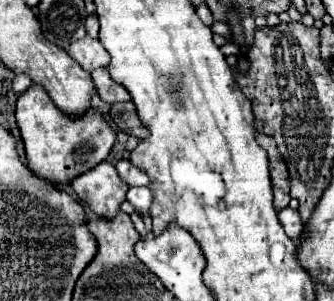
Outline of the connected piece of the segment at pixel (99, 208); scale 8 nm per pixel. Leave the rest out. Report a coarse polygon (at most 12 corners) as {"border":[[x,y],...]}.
{"border":[[111,162],[71,180],[99,216],[113,218],[129,186]]}

